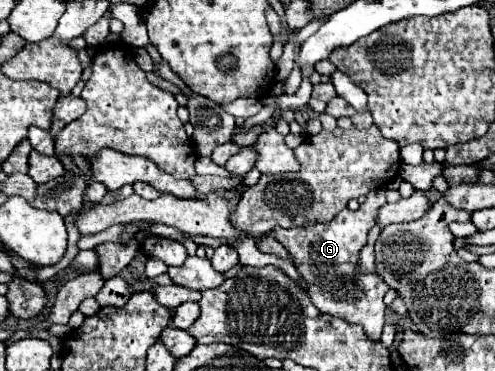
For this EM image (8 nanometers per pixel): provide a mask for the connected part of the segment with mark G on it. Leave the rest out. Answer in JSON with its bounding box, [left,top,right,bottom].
[275,191,385,341]

